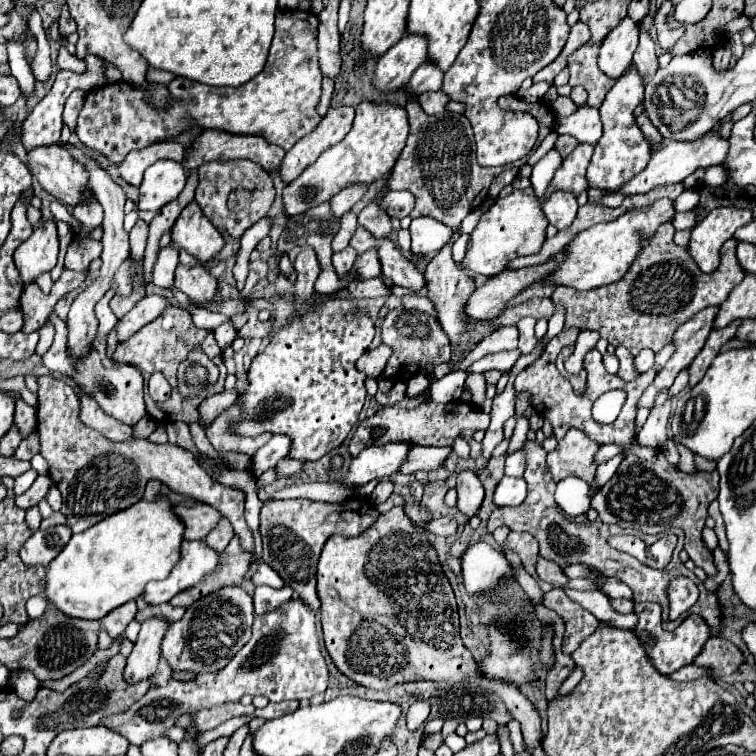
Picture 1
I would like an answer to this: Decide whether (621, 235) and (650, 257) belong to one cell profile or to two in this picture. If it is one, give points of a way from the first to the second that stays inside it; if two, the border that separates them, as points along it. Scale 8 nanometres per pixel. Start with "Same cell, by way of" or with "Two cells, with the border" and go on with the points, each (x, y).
Two cells, with the border (626, 274), (632, 263), (636, 261), (637, 254), (641, 252), (641, 248), (645, 246), (645, 242), (649, 242), (658, 229)

